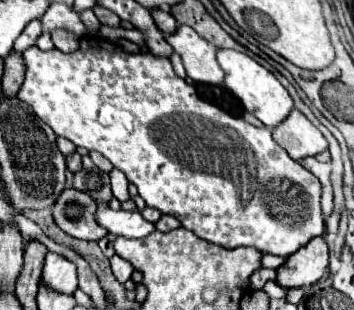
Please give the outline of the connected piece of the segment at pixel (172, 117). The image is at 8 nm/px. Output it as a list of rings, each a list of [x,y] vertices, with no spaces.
[[[83,36],[79,48],[75,52],[69,52],[69,54],[65,54],[57,48],[43,52],[43,50],[31,46],[23,52],[23,62],[25,62],[25,82],[23,82],[17,98],[21,102],[25,102],[45,124],[49,124],[57,136],[71,140],[75,146],[83,146],[87,150],[101,152],[115,168],[119,168],[127,176],[129,182],[133,182],[139,188],[139,196],[147,202],[147,206],[157,208],[163,214],[175,216],[183,228],[195,232],[199,238],[213,242],[213,244],[219,244],[219,246],[225,246],[225,248],[253,246],[253,248],[261,250],[263,254],[275,254],[275,256],[287,258],[289,254],[299,250],[299,246],[309,242],[313,236],[323,234],[323,212],[319,206],[319,200],[321,200],[319,180],[309,170],[305,170],[299,162],[295,162],[271,138],[269,128],[255,128],[249,122],[245,122],[243,118],[233,118],[231,114],[223,112],[219,106],[213,106],[213,104],[201,100],[195,92],[195,86],[189,86],[183,78],[179,78],[173,72],[169,58],[155,58],[151,52],[145,52],[145,50],[139,54],[129,54],[121,46],[107,42],[101,36],[97,36],[97,38],[95,36]]]

